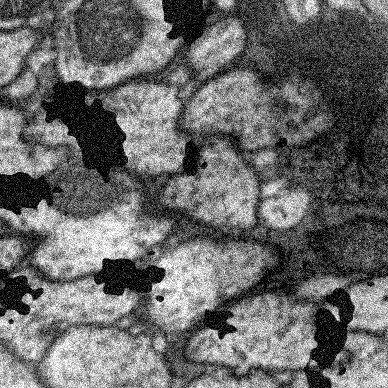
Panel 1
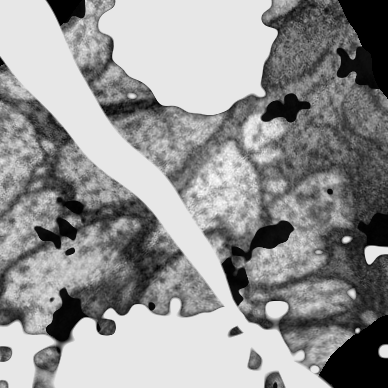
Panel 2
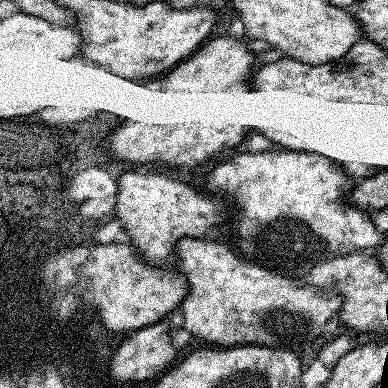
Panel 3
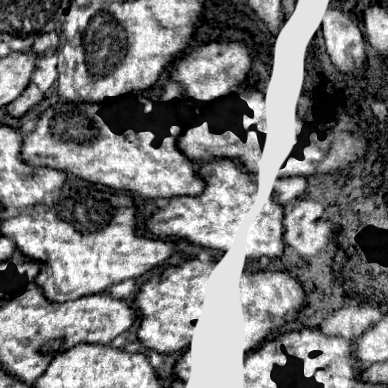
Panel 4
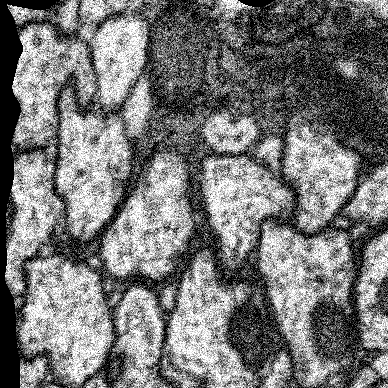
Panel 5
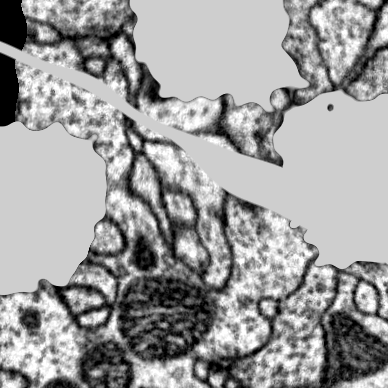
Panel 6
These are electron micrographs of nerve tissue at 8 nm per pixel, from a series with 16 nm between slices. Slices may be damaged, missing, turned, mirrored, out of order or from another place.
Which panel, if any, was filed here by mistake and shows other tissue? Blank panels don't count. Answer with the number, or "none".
6

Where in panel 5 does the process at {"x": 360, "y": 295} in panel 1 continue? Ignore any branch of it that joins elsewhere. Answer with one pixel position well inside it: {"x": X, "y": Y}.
{"x": 119, "y": 52}

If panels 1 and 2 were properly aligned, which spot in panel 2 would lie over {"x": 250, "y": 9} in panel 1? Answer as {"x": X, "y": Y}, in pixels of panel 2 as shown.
{"x": 377, "y": 297}

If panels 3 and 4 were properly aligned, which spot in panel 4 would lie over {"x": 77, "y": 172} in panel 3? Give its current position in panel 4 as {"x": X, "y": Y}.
{"x": 327, "y": 249}

